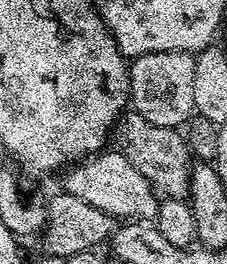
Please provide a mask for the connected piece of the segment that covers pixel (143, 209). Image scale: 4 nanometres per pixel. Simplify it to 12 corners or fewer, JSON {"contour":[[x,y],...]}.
{"contour":[[116,148],[67,167],[62,190],[116,220],[152,220],[158,194]]}

